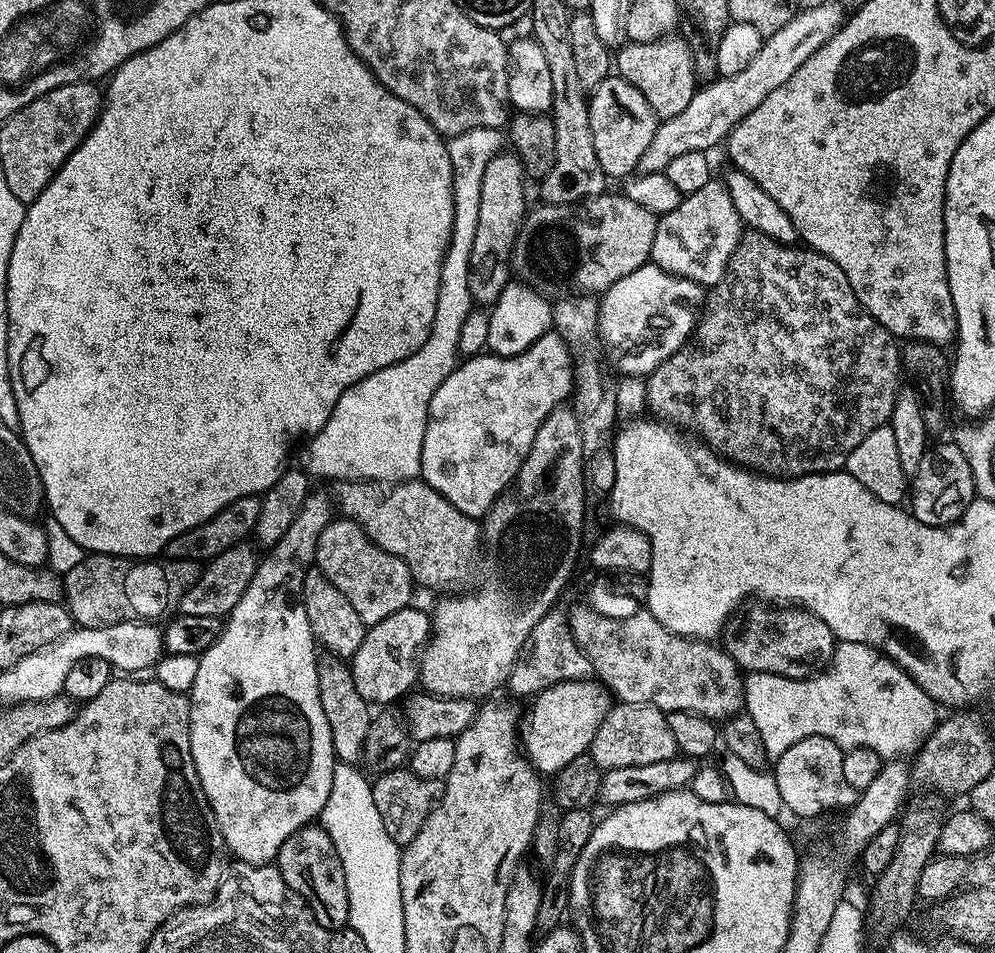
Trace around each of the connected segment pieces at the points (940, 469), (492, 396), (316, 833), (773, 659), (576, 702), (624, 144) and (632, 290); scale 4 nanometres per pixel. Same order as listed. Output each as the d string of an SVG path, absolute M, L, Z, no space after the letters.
M955 442L949 444L933 443L922 454L922 462L918 462L918 474L914 474L910 478L910 511L914 518L918 518L918 522L922 522L926 526L946 527L955 520L960 520L962 514L970 506L970 502L977 499L974 488L974 480L971 478L970 467L966 462L965 455L959 449Z
M555 330L542 334L534 346L516 356L477 354L467 357L457 363L442 386L434 390L434 398L430 398L419 479L442 494L450 506L462 510L462 514L487 517L497 498L512 486L522 462L526 462L526 454L530 454L530 446L534 446L534 434L538 434L538 426L546 422L546 414L563 405L573 391L572 357L568 355L568 345Z
M309 826L290 834L282 850L278 850L274 867L282 874L286 886L290 886L290 890L297 892L308 903L314 918L318 918L322 926L326 926L332 932L338 932L347 925L350 902L346 890L346 874L334 850L334 842L323 828Z
M768 606L760 607L764 608L758 609L757 612L750 613L749 616L746 617L745 620L742 621L736 629L733 630L732 633L730 633L731 631L727 633L727 636L729 636L726 642L724 642L724 648L728 655L732 657L732 661L736 663L737 668L743 670L745 673L749 672L748 674L761 672L762 674L782 675L790 679L806 679L808 677L816 675L817 673L821 673L826 668L828 668L829 664L831 664L832 662L833 652L835 652L836 650L838 641L836 637L833 636L832 631L830 630L830 626L826 626L826 622L822 622L822 618L818 618L816 615L813 614L813 612L805 612L803 608L797 608L795 606L780 606L777 607L775 610Z
M571 680L550 686L531 701L528 717L518 724L523 755L537 773L560 773L570 762L592 747L592 688L588 680Z
M609 74L597 88L591 89L588 109L590 134L594 134L594 150L598 153L598 162L602 162L605 177L632 176L639 169L646 146L654 139L658 123L654 110L650 110L646 98L630 82L615 74Z
M651 262L634 270L634 274L626 274L626 278L618 278L618 282L614 282L614 286L610 286L599 297L600 334L614 357L615 367L630 376L647 377L649 372L653 372L666 358L670 358L681 346L688 343L696 330L698 309L705 300L706 292L701 285L675 276Z

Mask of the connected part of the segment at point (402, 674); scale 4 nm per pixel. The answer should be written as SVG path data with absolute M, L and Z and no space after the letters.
M416 607L403 608L398 614L390 614L390 618L382 618L382 622L371 625L364 633L362 646L350 657L354 686L358 686L358 694L362 694L369 705L395 705L399 696L407 697L415 689L412 687L417 687L420 659L433 628L432 616Z

